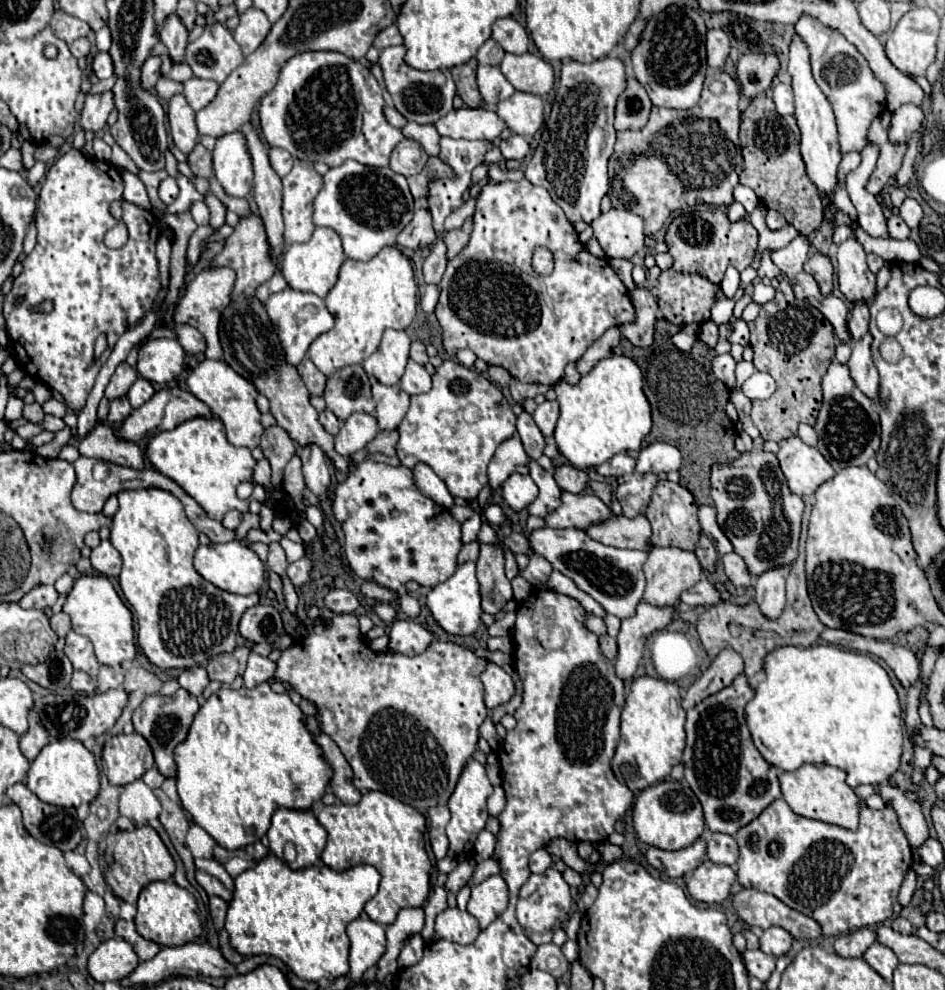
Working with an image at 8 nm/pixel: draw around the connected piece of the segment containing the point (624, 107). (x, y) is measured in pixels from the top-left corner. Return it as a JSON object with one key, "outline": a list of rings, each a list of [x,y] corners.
{"outline":[[[629,75],[627,87],[619,95],[617,105],[615,105],[615,129],[617,131],[641,129],[649,119],[651,107],[653,107],[653,103],[651,103],[647,91],[641,87],[641,83],[637,83],[637,79],[633,75]]]}

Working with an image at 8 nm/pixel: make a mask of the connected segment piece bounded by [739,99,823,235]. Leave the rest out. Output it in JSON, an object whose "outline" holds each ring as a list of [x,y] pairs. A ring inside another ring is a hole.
{"outline":[[[753,99],[741,113],[739,139],[745,167],[739,183],[751,187],[767,209],[779,211],[799,233],[811,235],[823,221],[823,207],[817,195],[817,187],[805,173],[805,163],[799,153],[799,139],[789,127],[781,123],[779,113],[771,115],[771,119],[761,119],[759,115],[755,115],[761,109],[765,111],[765,103],[757,103]]]}

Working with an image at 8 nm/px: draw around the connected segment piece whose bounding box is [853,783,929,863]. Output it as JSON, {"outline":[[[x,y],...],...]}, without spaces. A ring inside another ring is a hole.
{"outline":[[[887,783],[883,785],[859,785],[857,789],[853,789],[857,793],[857,797],[861,799],[867,799],[869,795],[873,795],[875,791],[881,793],[881,797],[885,801],[891,801],[895,811],[897,811],[897,817],[899,817],[899,823],[909,839],[909,845],[911,845],[911,851],[913,851],[913,859],[923,863],[917,849],[929,839],[929,827],[927,827],[927,821],[921,813],[921,805],[917,801],[909,801],[903,791],[895,789],[895,787],[889,787]]]}

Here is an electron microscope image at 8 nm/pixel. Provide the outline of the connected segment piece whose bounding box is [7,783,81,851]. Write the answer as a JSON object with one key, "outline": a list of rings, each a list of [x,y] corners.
{"outline":[[[15,783],[7,789],[7,797],[19,805],[21,813],[23,813],[23,825],[29,831],[29,835],[33,835],[37,841],[45,843],[45,845],[53,845],[61,851],[71,851],[79,845],[81,841],[81,823],[77,819],[75,809],[65,809],[65,807],[57,807],[57,805],[49,805],[43,803],[37,795],[33,795],[25,783]]]}

